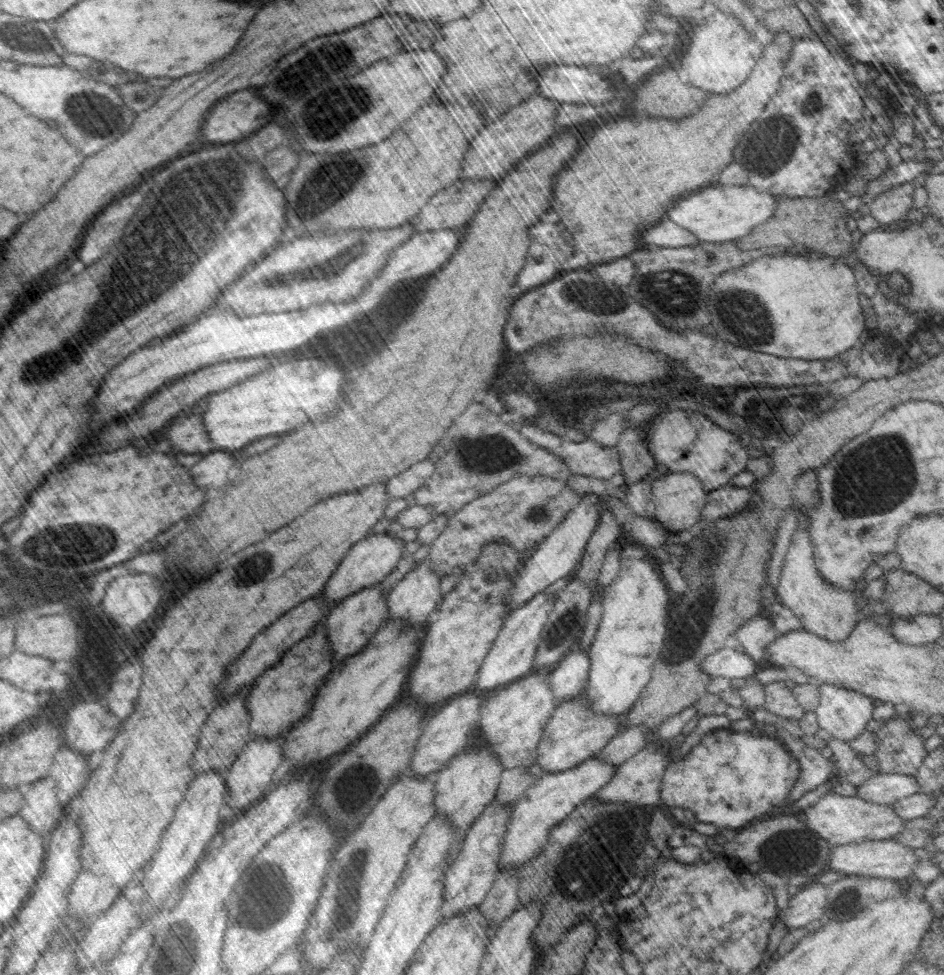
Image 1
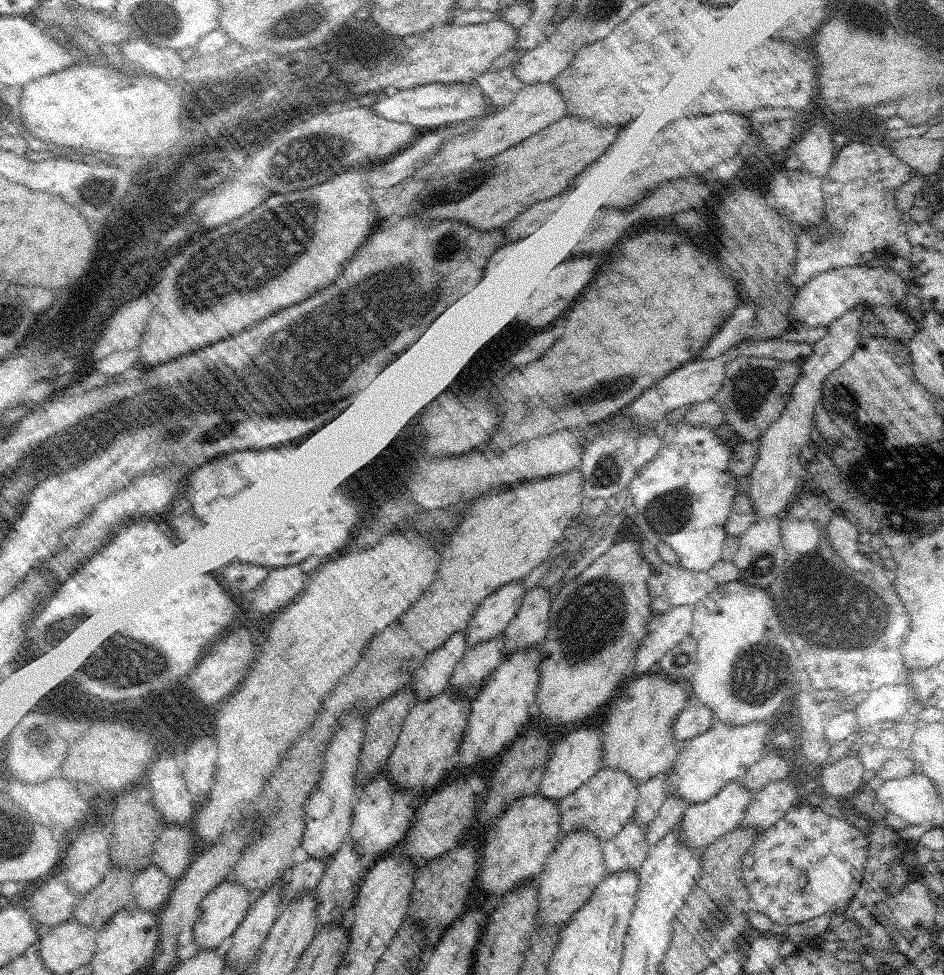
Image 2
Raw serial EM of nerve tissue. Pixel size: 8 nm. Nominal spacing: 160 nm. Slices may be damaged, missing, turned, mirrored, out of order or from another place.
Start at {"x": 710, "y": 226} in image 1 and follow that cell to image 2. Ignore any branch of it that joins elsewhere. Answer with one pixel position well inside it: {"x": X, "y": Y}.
{"x": 830, "y": 294}

